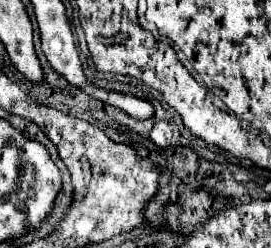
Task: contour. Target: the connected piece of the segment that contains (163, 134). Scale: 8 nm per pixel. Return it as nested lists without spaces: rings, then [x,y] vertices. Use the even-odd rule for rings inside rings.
[[[157,121],[157,123],[153,125],[149,137],[151,137],[151,141],[153,141],[157,147],[161,147],[161,149],[169,147],[169,145],[171,145],[171,125],[169,125],[167,121]]]

